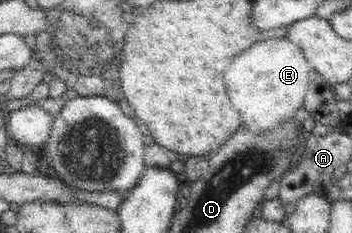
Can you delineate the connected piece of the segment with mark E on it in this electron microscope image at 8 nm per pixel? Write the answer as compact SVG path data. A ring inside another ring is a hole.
M286 37L258 39L248 51L232 59L232 71L226 71L224 85L234 109L240 111L242 127L254 133L272 131L286 119L292 119L305 103L309 87L311 65L296 44Z

